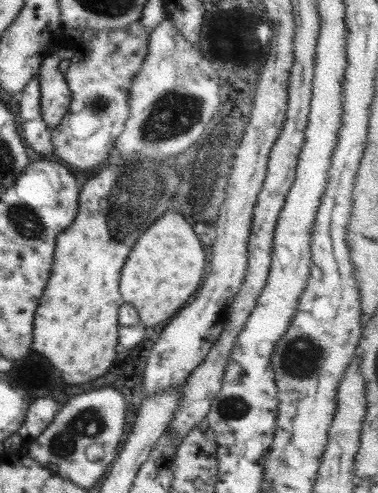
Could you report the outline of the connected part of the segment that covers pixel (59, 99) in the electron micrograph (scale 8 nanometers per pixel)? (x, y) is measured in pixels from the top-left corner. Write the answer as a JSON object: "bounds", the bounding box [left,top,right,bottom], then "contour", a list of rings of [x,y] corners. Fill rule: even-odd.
{"bounds":[37,53,72,129],"contour":[[[52,53],[44,57],[37,78],[41,92],[42,119],[50,129],[60,124],[72,101],[72,92],[64,73],[58,69],[62,57],[61,54]]]}

